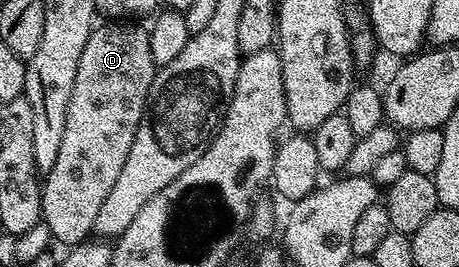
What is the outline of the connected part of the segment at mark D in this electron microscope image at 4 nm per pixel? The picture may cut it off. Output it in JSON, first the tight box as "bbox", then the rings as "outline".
{"bbox":[41,24,159,247],"outline":[[[101,24],[90,33],[87,47],[83,47],[83,55],[79,55],[79,71],[75,71],[75,87],[71,87],[71,103],[67,107],[67,123],[63,123],[59,156],[55,158],[55,167],[44,174],[41,187],[41,220],[51,231],[53,241],[64,247],[80,245],[93,233],[95,215],[99,215],[99,207],[103,207],[111,187],[115,187],[123,163],[127,163],[127,151],[131,151],[131,143],[135,143],[135,131],[159,68],[151,59],[151,39],[144,24]]]}

